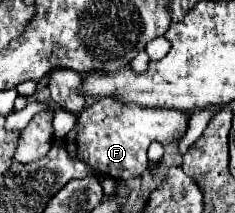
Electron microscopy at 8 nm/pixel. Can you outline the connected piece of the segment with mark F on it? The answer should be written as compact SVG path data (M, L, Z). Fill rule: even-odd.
M104 97L88 105L76 121L76 127L66 135L68 155L88 163L94 171L114 179L134 179L146 171L146 151L152 141L164 147L182 139L188 131L188 117L182 111L144 109L144 107L118 107L114 99Z

